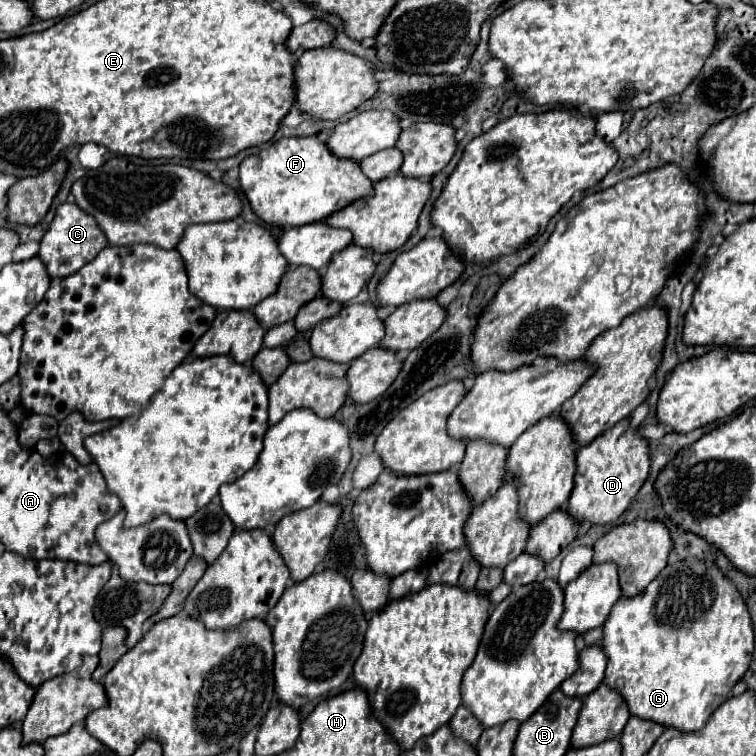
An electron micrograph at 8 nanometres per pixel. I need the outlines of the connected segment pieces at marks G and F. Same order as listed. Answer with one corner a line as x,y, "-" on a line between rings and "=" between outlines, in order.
688,557
668,565
642,593
618,599
604,623
602,647
608,655
604,681
626,699
630,713
688,733
706,725
708,717
728,699
730,689
748,671
754,631
740,591
720,567
706,567
704,559
=
282,137
280,141
272,143
268,149
260,151
260,155
250,155
240,165
240,185
250,201
254,213
264,219
266,223
288,223
290,227
308,225
314,221
322,221
330,217
334,211
340,211
354,203
356,199
366,199
374,193
374,183
362,173
360,163
352,159
340,159
326,147
324,141
318,137

